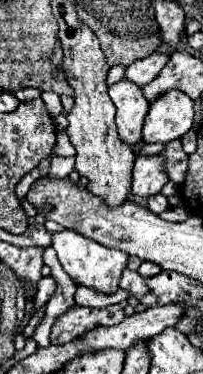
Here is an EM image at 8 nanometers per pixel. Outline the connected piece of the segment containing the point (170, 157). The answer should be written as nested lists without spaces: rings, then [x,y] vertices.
[[[179,140],[169,142],[159,156],[165,158],[165,174],[169,176],[169,180],[175,184],[183,182],[187,172],[187,154],[183,152],[181,142]]]

